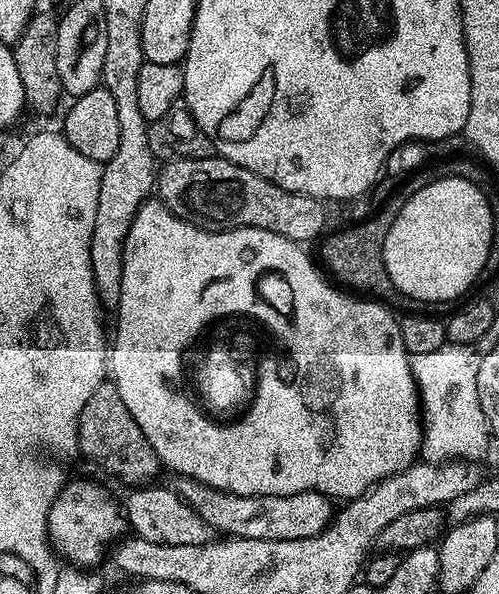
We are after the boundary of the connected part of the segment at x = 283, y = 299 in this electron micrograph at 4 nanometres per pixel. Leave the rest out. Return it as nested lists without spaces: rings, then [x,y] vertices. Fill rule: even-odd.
[[[148,199],[140,205],[123,244],[121,299],[117,310],[119,318],[115,321],[115,341],[113,337],[109,345],[109,377],[117,387],[117,395],[121,395],[121,403],[129,407],[129,415],[137,419],[137,427],[145,431],[145,439],[149,439],[153,451],[157,451],[160,466],[167,468],[168,465],[179,477],[192,477],[195,481],[233,495],[297,495],[314,491],[324,493],[332,499],[354,499],[384,481],[386,477],[403,473],[416,464],[423,448],[421,398],[415,377],[411,373],[411,357],[401,339],[396,314],[391,314],[387,310],[390,308],[378,300],[364,299],[336,287],[324,276],[320,266],[307,258],[303,249],[306,248],[302,244],[285,239],[268,229],[200,229],[199,226],[190,225],[173,215],[158,199]],[[227,309],[235,309],[244,318],[256,317],[261,324],[272,329],[274,339],[287,341],[287,345],[291,345],[291,357],[295,357],[295,373],[283,373],[279,381],[267,381],[267,377],[257,377],[263,384],[263,389],[253,389],[255,402],[252,403],[251,410],[242,414],[243,425],[235,422],[235,429],[215,429],[215,425],[199,421],[199,417],[191,413],[191,405],[187,405],[187,401],[175,401],[175,397],[171,397],[171,393],[175,393],[175,389],[171,389],[171,377],[175,377],[171,361],[175,361],[175,353],[179,353],[179,349],[187,349],[187,337],[191,337],[191,333],[195,333],[195,329],[199,329],[199,325],[203,325],[207,317],[215,317],[215,313],[227,313]]]

